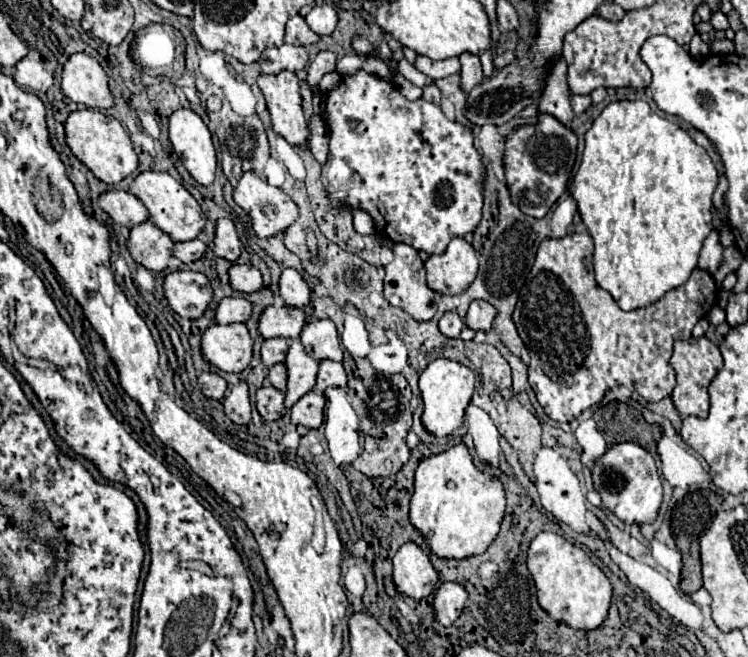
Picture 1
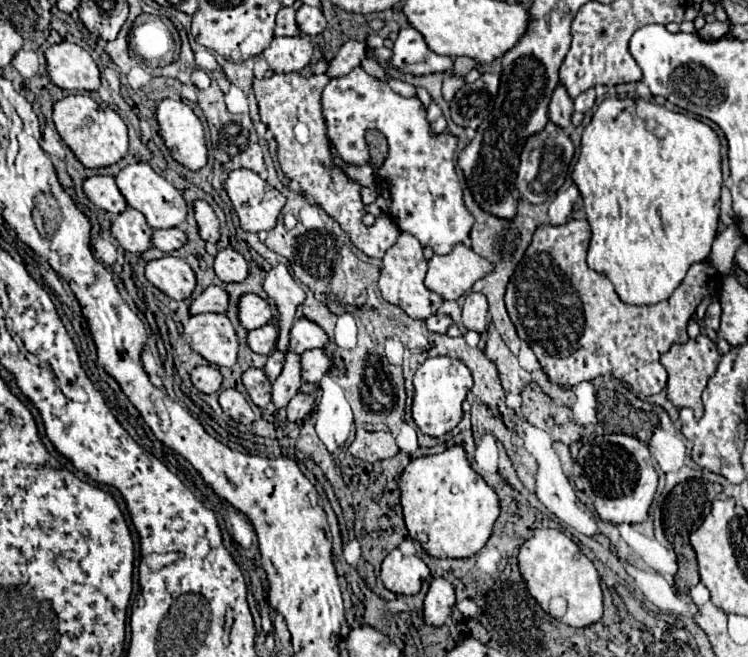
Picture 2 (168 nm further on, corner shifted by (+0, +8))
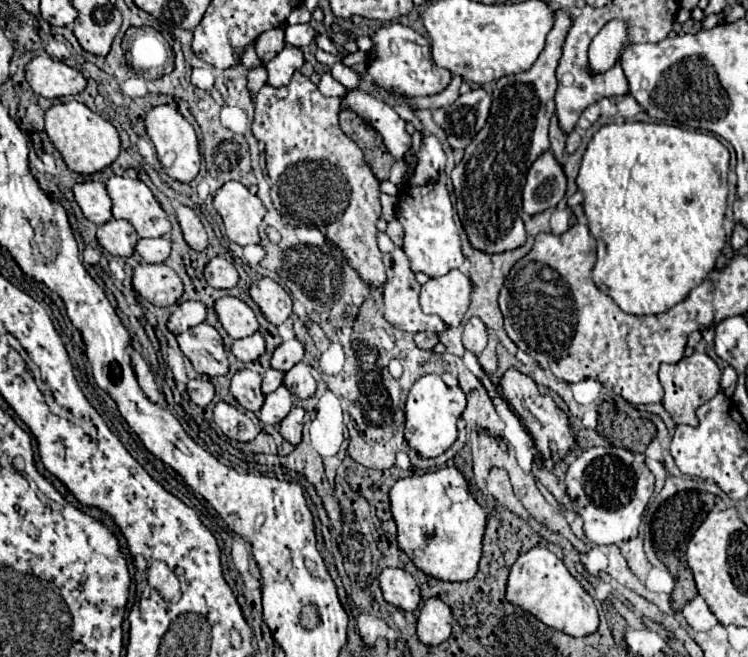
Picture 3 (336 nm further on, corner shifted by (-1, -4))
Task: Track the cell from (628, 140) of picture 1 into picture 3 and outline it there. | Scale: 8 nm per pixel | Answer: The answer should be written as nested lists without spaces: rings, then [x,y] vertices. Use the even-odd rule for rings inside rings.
[[[623,122],[623,124],[605,124],[601,126],[591,142],[587,144],[587,150],[583,154],[581,170],[577,176],[577,186],[583,192],[583,210],[589,222],[589,230],[593,238],[597,240],[597,262],[593,268],[593,282],[601,292],[611,296],[619,308],[627,314],[661,314],[669,310],[671,306],[679,304],[687,298],[689,290],[695,288],[713,268],[715,260],[721,254],[725,246],[725,230],[723,230],[723,218],[725,218],[725,206],[727,206],[727,170],[729,170],[729,152],[727,148],[711,134],[705,132],[693,132],[683,130],[675,126],[667,126],[661,122]]]

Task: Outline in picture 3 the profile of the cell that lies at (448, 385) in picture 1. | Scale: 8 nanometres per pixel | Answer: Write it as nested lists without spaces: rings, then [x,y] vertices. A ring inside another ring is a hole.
[[[437,374],[419,378],[407,396],[405,408],[405,438],[409,446],[413,446],[423,458],[435,458],[443,454],[457,440],[457,420],[461,418],[465,406],[467,400],[459,386],[449,388]]]

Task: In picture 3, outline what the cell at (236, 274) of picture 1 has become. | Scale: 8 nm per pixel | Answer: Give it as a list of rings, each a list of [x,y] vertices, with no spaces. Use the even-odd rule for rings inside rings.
[[[221,256],[207,262],[205,278],[213,288],[233,288],[239,284],[239,274],[235,266]]]

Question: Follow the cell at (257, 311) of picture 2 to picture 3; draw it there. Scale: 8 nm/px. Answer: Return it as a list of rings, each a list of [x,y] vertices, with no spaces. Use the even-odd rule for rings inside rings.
[[[231,296],[221,298],[215,302],[215,310],[217,310],[217,316],[219,316],[223,328],[227,330],[227,334],[235,340],[251,336],[259,330],[255,312],[239,298],[231,298]]]

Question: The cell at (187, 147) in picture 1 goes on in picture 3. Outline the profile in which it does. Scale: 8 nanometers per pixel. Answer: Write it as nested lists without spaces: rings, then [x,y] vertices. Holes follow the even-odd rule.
[[[157,106],[145,116],[145,126],[151,142],[157,148],[159,162],[163,164],[165,172],[179,182],[191,182],[199,174],[201,168],[201,152],[199,152],[199,140],[193,130],[193,126],[171,106]]]

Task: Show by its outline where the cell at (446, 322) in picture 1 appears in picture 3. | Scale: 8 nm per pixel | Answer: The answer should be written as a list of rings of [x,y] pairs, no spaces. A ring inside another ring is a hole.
[[[419,332],[419,334],[415,334],[415,344],[419,348],[423,348],[423,350],[431,350],[437,342],[439,342],[439,338],[433,332]]]

